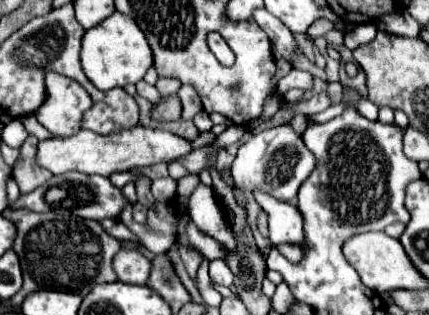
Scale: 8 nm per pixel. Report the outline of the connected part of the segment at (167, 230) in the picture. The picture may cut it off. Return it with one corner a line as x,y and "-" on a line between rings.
156,203
148,211
150,229
132,219
132,205
124,207
120,221
142,239
142,243
148,251
152,251
156,255
170,251
172,243
176,241
176,217
174,217
174,211
170,209
170,205

